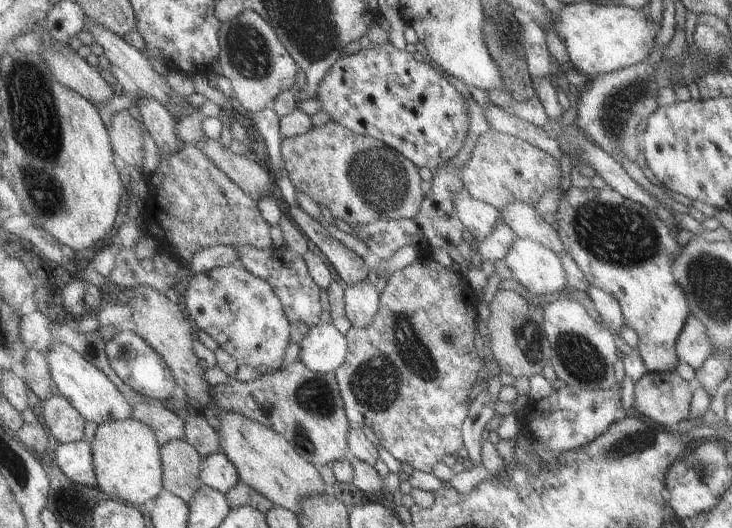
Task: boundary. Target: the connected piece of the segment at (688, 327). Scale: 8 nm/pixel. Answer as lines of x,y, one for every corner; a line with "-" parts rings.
691,315
675,342
677,357
695,370
711,355
711,342
701,320

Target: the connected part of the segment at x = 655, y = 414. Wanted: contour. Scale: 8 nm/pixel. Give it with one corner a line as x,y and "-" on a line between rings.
643,372
635,380
635,393
631,404
654,423
672,427
681,420
689,418
690,405
693,397
693,384
684,380
674,372

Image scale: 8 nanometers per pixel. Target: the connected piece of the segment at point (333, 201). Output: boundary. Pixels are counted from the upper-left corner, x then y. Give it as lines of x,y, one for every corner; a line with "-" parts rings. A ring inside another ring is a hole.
332,119
322,126
314,125
304,134
285,138
281,142
281,157
288,178
296,191
308,194
317,204
324,204
334,217
344,220
353,227
374,221
413,217
425,197
420,187
423,180
418,173
419,167
381,140
356,134

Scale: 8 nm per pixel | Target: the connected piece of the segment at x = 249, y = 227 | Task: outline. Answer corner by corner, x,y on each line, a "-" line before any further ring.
185,144
179,151
162,155
146,179
149,191
137,208
142,235
150,235
155,239
160,251
167,251
174,258
180,258
180,265
188,264
196,252
212,245
250,245
257,249
273,246
270,225
262,218
257,202
230,180
195,144

